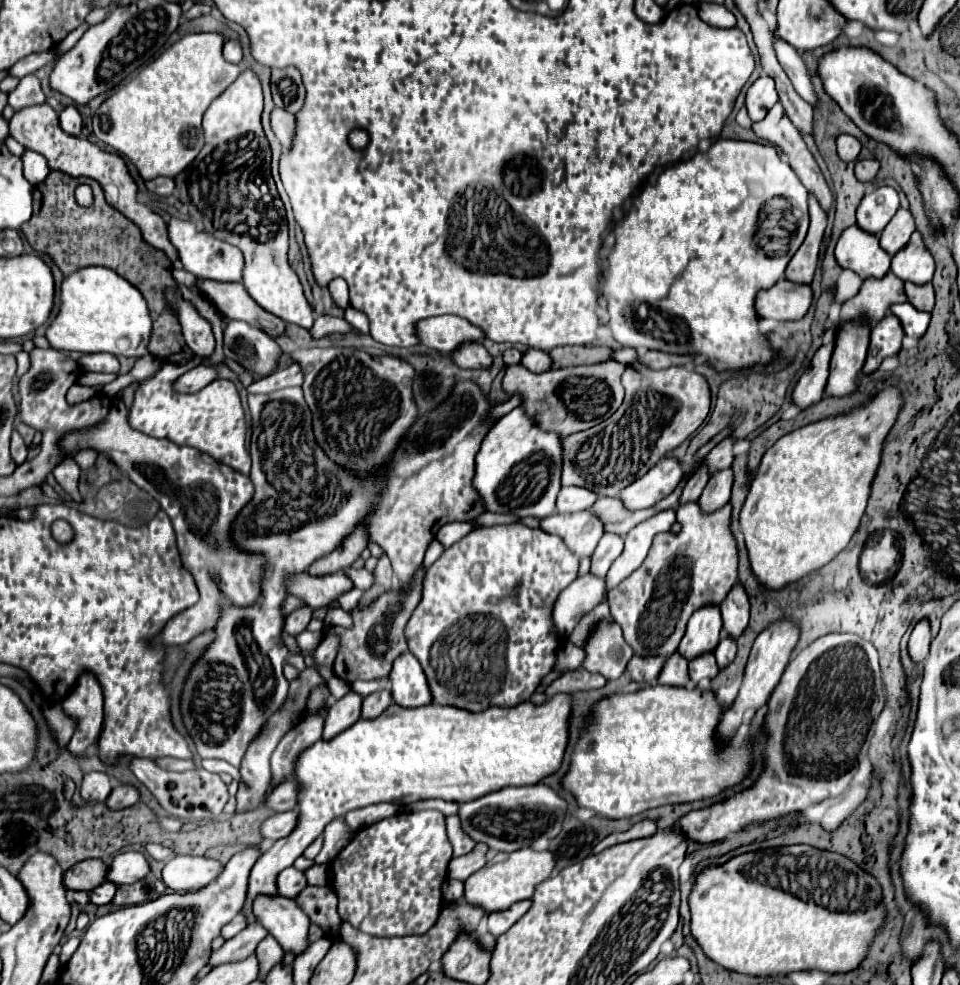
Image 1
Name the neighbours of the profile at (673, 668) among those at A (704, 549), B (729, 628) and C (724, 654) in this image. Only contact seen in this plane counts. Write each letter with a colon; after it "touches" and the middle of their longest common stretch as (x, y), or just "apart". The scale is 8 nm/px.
A: touches (670, 654)
B: apart
C: apart

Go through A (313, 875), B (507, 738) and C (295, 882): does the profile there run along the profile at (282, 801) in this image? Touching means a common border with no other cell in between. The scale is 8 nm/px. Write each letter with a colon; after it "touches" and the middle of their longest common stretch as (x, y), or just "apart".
A: apart
B: touches (297, 791)
C: apart

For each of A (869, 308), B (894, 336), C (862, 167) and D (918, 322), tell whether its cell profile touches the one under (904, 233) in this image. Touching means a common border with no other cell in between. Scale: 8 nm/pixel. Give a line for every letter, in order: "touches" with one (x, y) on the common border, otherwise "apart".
A: apart
B: apart
C: apart
D: apart

